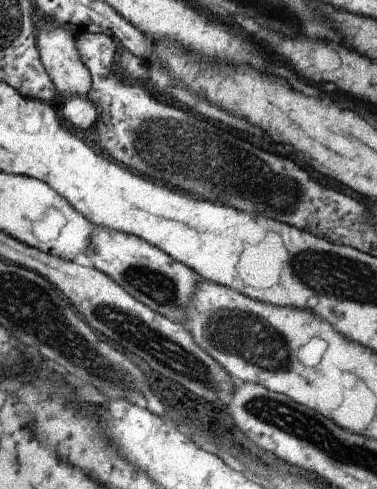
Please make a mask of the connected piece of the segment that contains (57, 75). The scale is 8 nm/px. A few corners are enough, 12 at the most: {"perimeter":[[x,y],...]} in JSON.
{"perimeter":[[55,20],[37,35],[58,102],[86,96],[91,77],[77,37]]}

